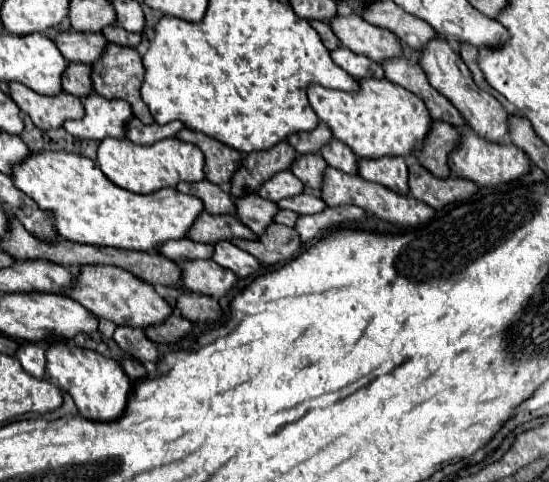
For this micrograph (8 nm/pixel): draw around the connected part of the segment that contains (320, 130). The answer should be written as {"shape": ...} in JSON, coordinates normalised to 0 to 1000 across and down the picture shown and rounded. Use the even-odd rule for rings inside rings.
{"shape":[[[583,251],[579,263],[568,268],[568,272],[528,280],[525,297],[543,317],[579,317],[601,288],[605,288],[605,272],[597,268],[597,259],[590,259],[590,251]]]}

